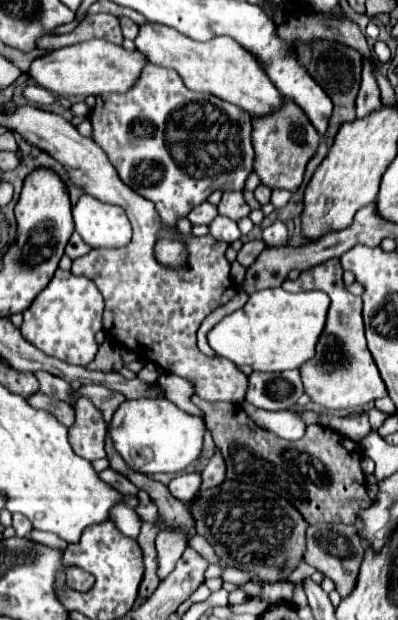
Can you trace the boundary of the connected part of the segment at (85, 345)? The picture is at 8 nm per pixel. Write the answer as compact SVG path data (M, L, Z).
M58 268L50 284L22 312L24 322L20 326L20 332L32 346L42 350L44 354L68 360L70 364L86 366L90 360L94 360L98 350L94 336L98 330L102 330L102 310L104 300L98 294L98 288L88 278L74 276L72 272Z

